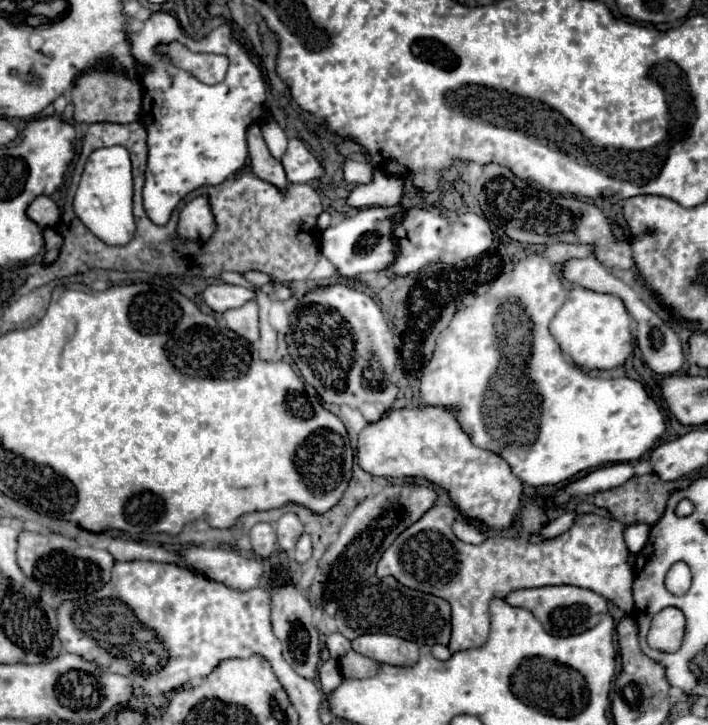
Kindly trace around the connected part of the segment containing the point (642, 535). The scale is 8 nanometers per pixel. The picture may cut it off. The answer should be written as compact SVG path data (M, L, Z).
M637 523L637 525L627 525L625 529L625 543L627 543L627 549L631 553L639 553L647 541L647 535L649 535L649 529L645 523Z

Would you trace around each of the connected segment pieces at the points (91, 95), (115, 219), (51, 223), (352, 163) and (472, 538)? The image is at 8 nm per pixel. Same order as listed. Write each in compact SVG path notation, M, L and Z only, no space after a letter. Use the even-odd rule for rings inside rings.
M87 71L87 75L79 75L79 83L71 89L71 99L75 105L75 121L77 123L131 123L139 119L141 111L141 95L143 89L133 79L125 75L115 75L115 71Z
M121 147L93 151L85 163L77 189L77 199L73 201L75 215L87 225L87 229L93 235L97 235L107 245L127 245L135 233L131 199L133 199L133 175L129 151Z
M39 197L35 199L29 209L27 209L27 215L41 227L55 227L57 221L59 221L59 207L49 199L49 197Z
M345 159L343 165L343 177L349 183L369 183L373 175L373 165L365 161L355 161L355 159Z
M461 517L461 519L455 521L453 533L455 533L461 541L465 541L465 543L475 543L475 545L477 545L477 543L483 543L483 541L487 539L487 533L485 533L485 531L481 533L481 529L479 529L477 525L469 523L465 517Z

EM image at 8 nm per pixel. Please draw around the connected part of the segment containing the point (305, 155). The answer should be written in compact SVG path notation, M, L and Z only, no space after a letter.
M291 139L289 147L281 159L285 175L291 183L307 183L313 179L321 179L325 167L321 161L305 147L301 139Z

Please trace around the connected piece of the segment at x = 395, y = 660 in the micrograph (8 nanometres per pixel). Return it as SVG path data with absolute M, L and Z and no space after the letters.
M373 633L373 635L361 635L351 641L353 649L369 659L375 659L377 663L387 665L407 665L419 659L419 645L413 641L405 641L393 635L385 633Z

